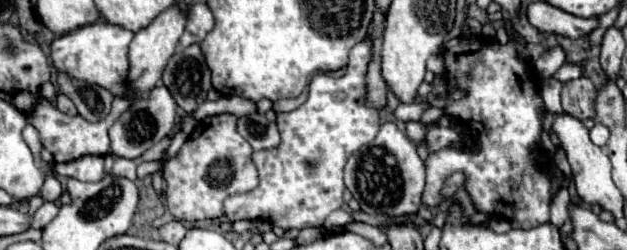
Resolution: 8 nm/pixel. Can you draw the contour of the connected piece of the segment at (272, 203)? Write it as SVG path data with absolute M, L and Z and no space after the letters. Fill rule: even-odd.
M367 35L359 45L355 45L349 53L349 65L343 77L333 79L331 75L317 73L309 85L309 97L307 101L289 113L277 113L277 127L281 133L281 143L271 149L261 149L253 153L253 163L259 171L259 185L253 191L231 195L223 203L225 215L231 223L241 219L253 219L253 221L267 221L271 225L277 225L281 229L305 229L305 227L321 227L325 217L343 207L343 167L347 159L363 145L375 139L379 131L379 111L375 107L365 105L365 75L367 65L371 61L371 37ZM335 93L345 93L343 99L337 99Z

